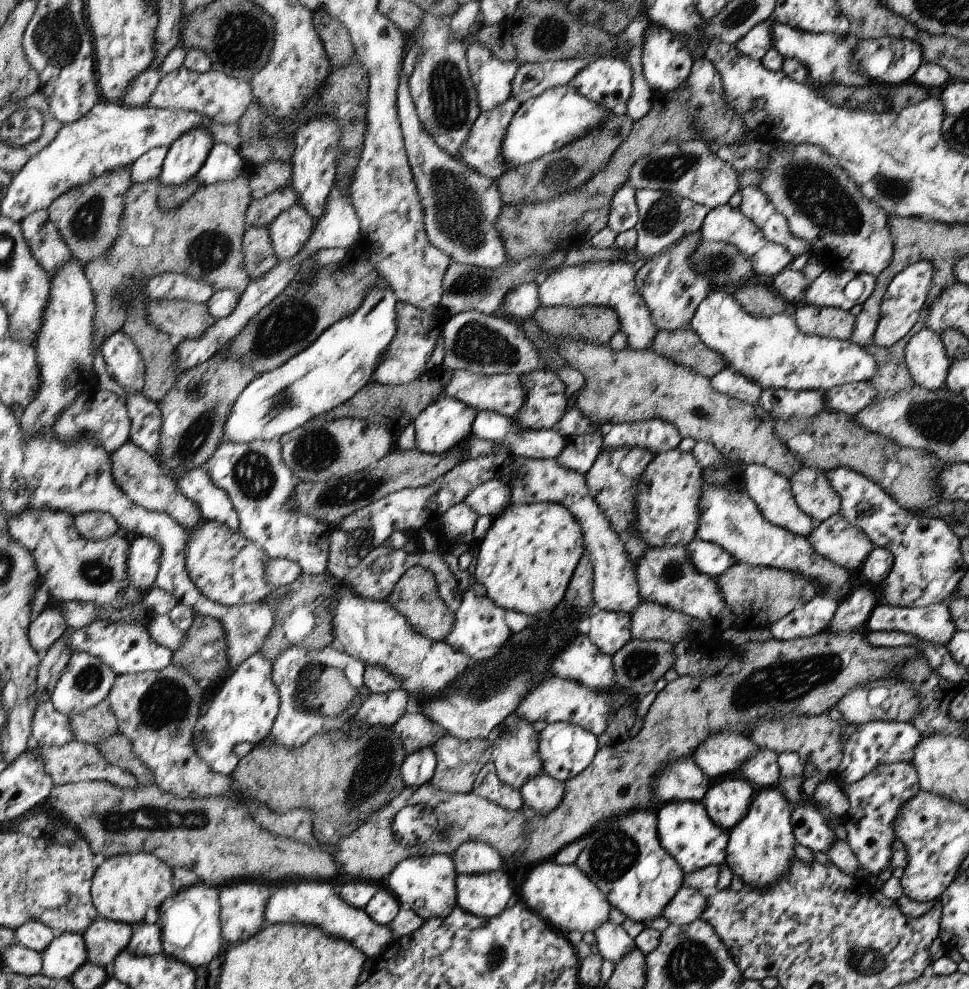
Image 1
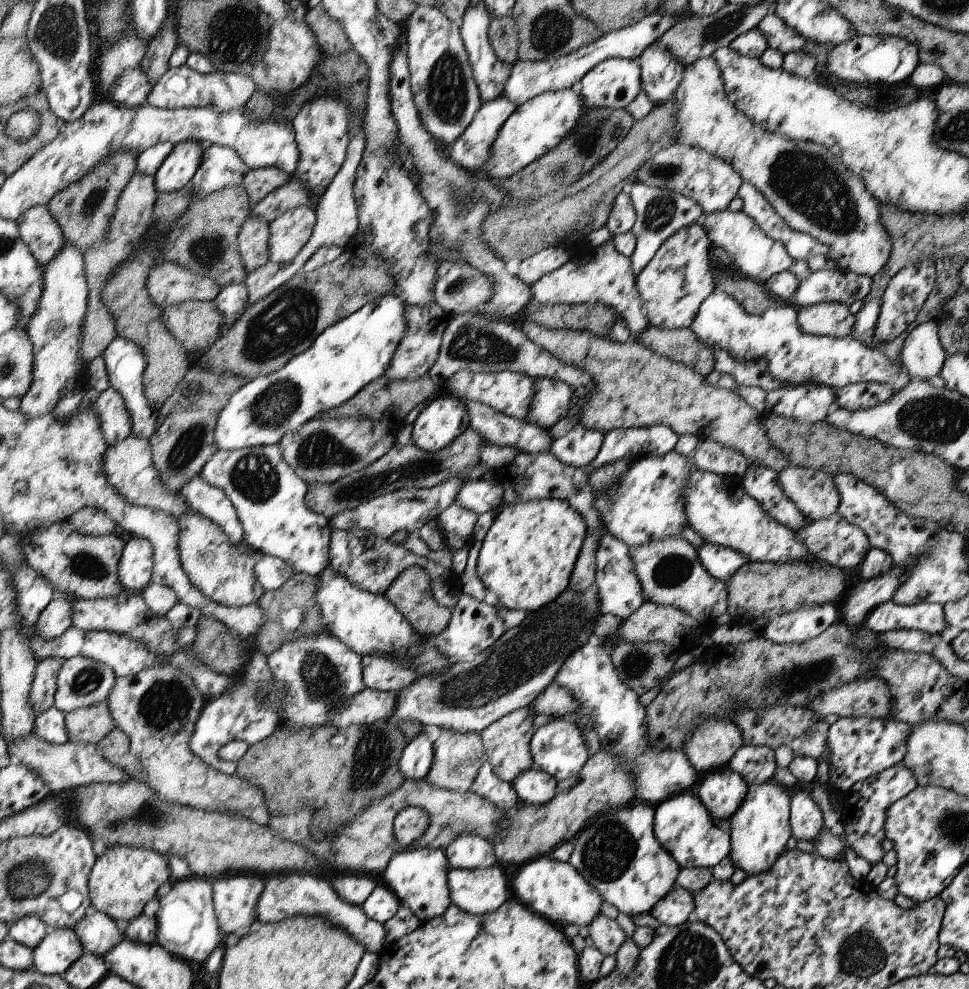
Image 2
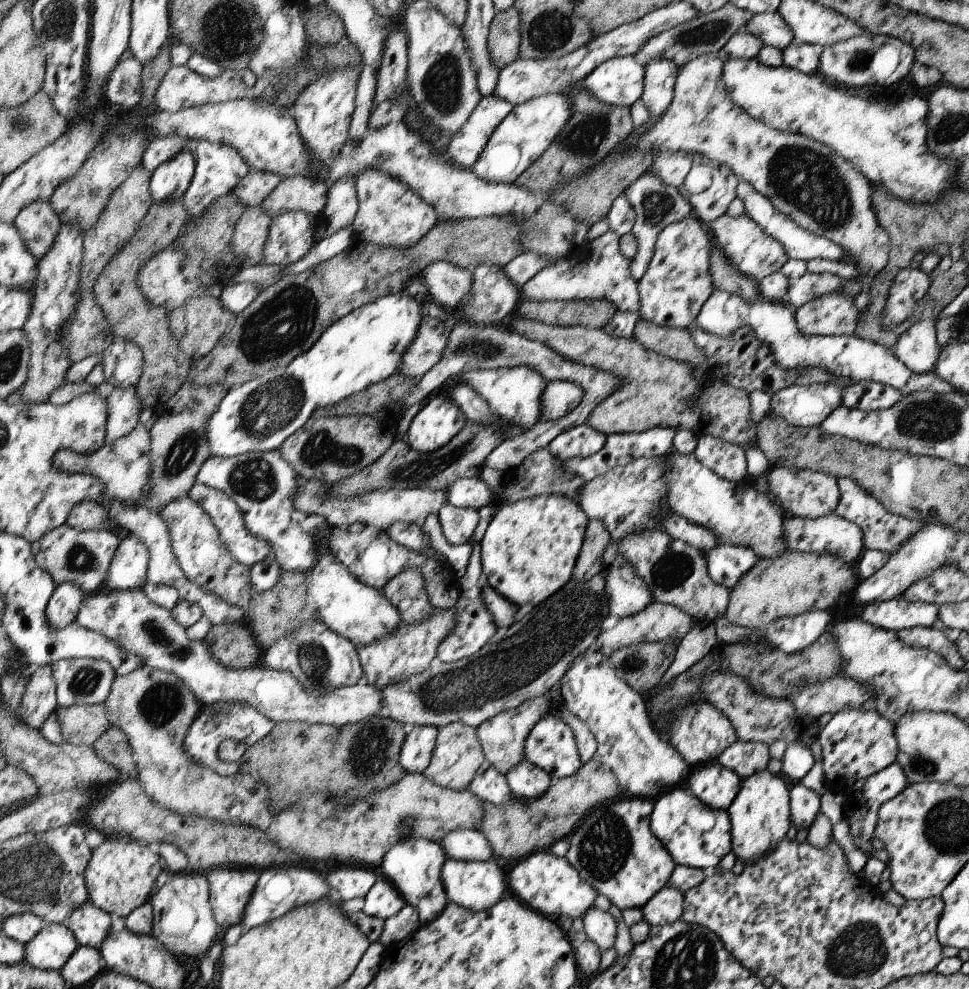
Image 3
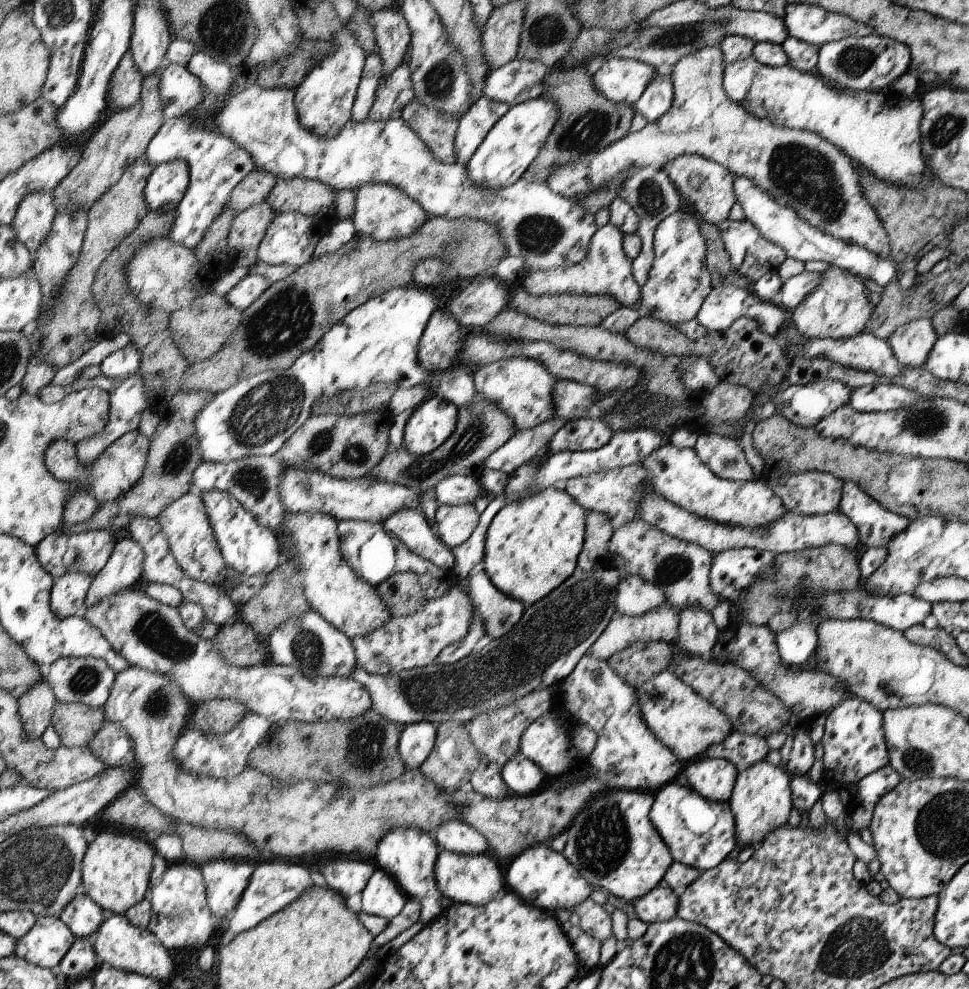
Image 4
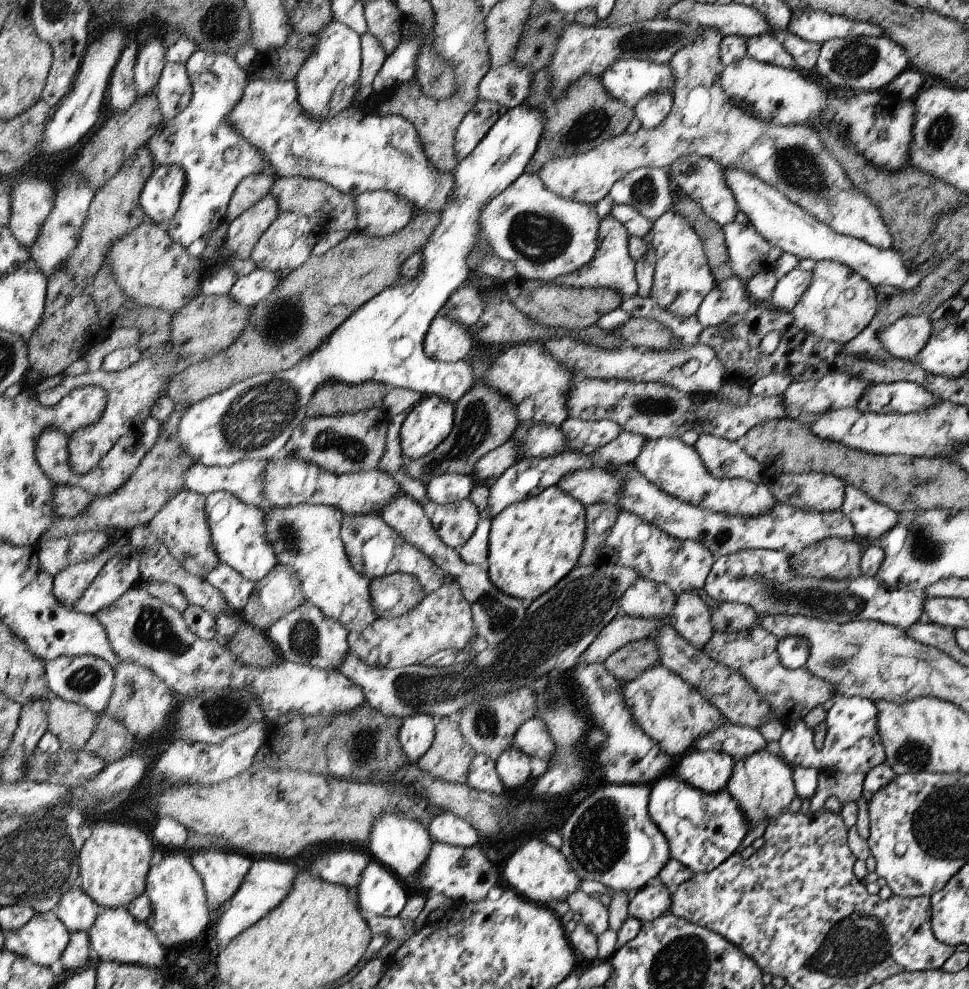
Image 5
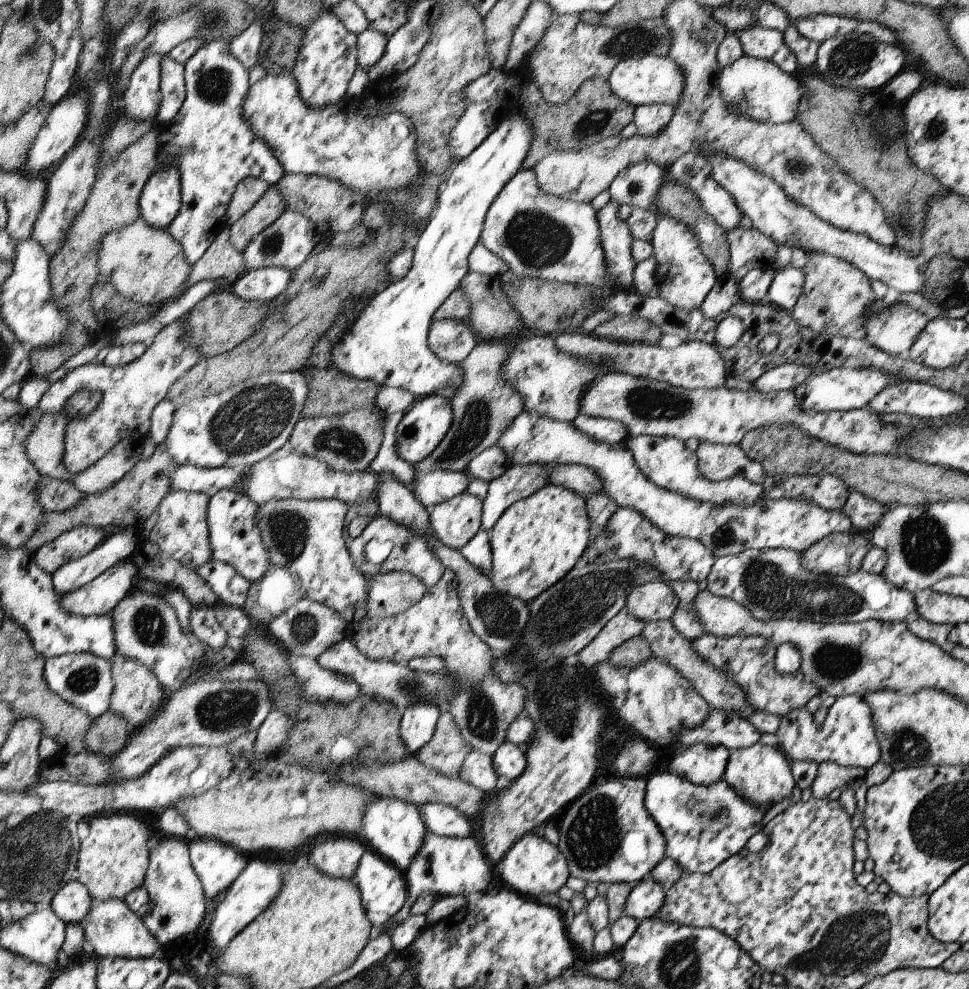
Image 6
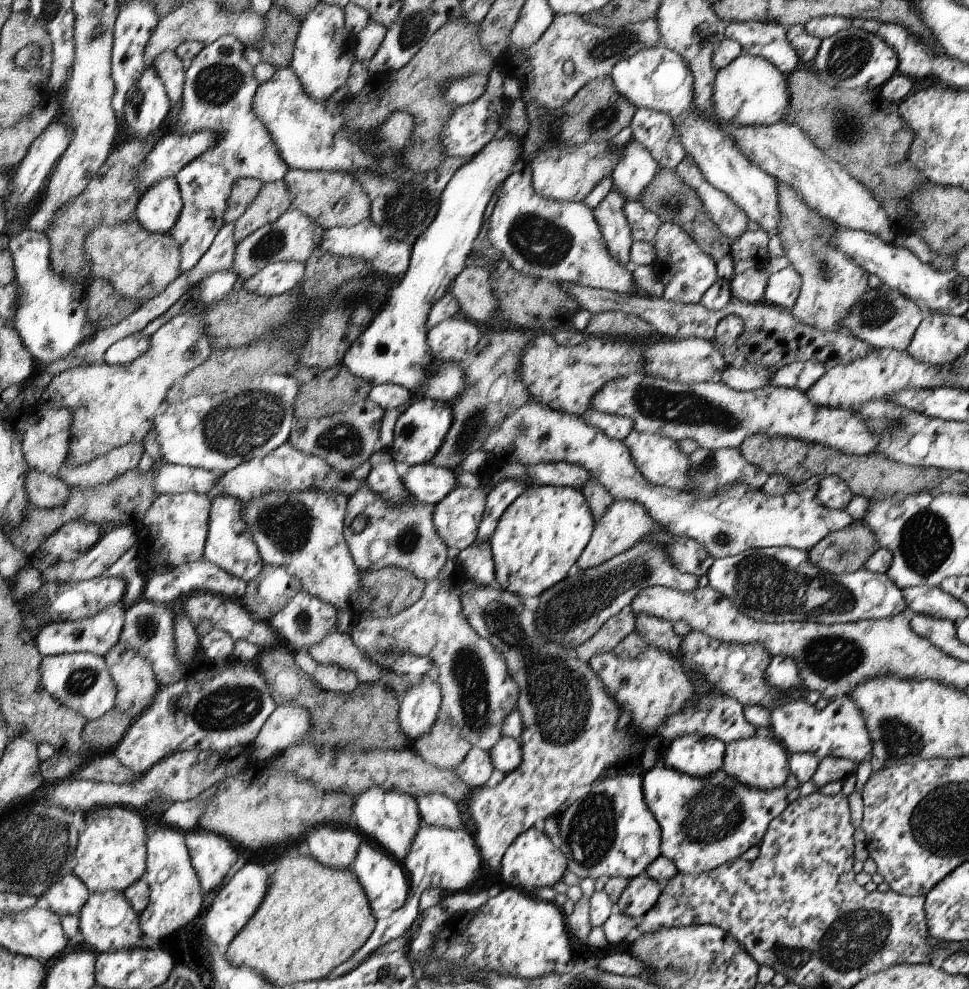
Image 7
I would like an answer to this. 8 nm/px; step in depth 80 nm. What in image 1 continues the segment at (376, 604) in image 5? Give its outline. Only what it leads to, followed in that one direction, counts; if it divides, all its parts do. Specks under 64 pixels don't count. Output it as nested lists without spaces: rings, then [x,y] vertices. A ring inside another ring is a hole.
[[[416,565],[405,572],[405,575],[391,592],[388,602],[399,613],[408,618],[409,623],[418,633],[433,641],[444,641],[455,626],[456,616],[440,594],[437,579],[433,572]]]

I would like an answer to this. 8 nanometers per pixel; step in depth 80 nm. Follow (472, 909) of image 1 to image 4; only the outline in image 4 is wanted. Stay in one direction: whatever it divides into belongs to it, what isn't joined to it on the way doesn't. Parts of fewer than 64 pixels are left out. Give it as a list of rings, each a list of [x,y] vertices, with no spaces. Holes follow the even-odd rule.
[[[440,848],[437,859],[436,880],[437,888],[446,898],[450,898],[454,903],[477,906],[489,904],[498,894],[498,890],[504,886],[502,872],[496,866],[496,862],[490,858],[490,854],[458,854],[444,848]]]

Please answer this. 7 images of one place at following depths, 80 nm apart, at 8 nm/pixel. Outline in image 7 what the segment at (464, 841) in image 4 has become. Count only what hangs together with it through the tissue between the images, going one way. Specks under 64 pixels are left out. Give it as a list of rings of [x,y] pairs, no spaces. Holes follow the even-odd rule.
[[[432,792],[432,794],[418,796],[416,800],[423,824],[450,828],[450,830],[465,828],[464,822],[460,818],[459,804],[452,798],[440,794],[440,792]]]

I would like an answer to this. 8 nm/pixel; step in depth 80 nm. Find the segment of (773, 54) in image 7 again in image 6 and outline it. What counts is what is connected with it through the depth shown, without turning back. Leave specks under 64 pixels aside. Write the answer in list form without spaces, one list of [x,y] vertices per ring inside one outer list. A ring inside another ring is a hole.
[[[758,24],[734,34],[742,43],[744,55],[771,60],[788,74],[796,70],[797,58],[786,46],[783,32]]]

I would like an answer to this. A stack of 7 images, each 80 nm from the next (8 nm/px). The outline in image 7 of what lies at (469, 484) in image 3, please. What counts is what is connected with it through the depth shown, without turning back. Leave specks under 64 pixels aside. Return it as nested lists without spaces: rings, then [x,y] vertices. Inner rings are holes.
[[[432,462],[410,466],[402,477],[406,492],[410,498],[420,504],[440,503],[454,488],[457,471],[435,466]]]

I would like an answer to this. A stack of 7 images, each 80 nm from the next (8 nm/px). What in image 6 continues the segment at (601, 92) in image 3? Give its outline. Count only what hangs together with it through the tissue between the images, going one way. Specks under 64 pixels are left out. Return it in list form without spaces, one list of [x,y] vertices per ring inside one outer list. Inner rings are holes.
[[[646,55],[638,59],[624,59],[613,68],[607,80],[616,96],[635,106],[656,103],[669,104],[674,107],[680,104],[686,84],[686,76],[682,68],[672,57],[654,55]]]

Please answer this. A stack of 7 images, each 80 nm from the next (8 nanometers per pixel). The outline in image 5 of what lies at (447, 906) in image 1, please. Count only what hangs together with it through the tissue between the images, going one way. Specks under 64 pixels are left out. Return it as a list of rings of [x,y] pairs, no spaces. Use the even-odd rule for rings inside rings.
[[[390,810],[374,820],[366,851],[371,858],[388,866],[388,868],[392,868],[398,876],[402,876],[402,880],[406,884],[412,885],[420,876],[420,868],[430,855],[430,846],[433,842],[426,824],[416,820],[416,818],[406,816],[404,812]]]

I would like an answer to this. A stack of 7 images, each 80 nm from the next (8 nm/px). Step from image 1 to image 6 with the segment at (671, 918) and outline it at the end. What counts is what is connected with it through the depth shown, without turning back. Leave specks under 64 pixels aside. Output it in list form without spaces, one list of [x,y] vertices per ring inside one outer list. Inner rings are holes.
[[[646,876],[628,895],[623,914],[635,918],[638,922],[650,917],[656,918],[665,904],[668,893],[664,886]]]

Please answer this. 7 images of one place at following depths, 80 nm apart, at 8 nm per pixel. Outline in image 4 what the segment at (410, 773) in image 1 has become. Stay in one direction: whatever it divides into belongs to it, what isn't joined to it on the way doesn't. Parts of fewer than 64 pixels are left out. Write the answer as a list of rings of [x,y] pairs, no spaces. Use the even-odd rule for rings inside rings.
[[[432,722],[408,724],[400,734],[398,751],[407,770],[420,769],[436,747],[437,726]]]

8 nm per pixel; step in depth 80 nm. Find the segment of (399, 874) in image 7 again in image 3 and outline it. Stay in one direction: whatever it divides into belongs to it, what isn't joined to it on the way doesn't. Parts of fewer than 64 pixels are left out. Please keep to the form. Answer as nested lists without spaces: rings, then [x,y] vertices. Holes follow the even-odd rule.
[[[378,874],[378,880],[374,882],[374,886],[364,896],[364,908],[362,911],[367,916],[380,918],[382,921],[397,916],[404,907],[404,900],[400,898],[400,893],[396,892],[386,878],[382,878],[382,874]]]

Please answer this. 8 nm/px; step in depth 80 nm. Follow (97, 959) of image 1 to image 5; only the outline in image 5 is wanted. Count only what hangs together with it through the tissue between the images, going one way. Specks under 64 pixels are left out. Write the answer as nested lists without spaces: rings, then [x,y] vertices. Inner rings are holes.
[[[78,886],[68,890],[54,909],[69,932],[88,931],[100,910],[99,905]]]

